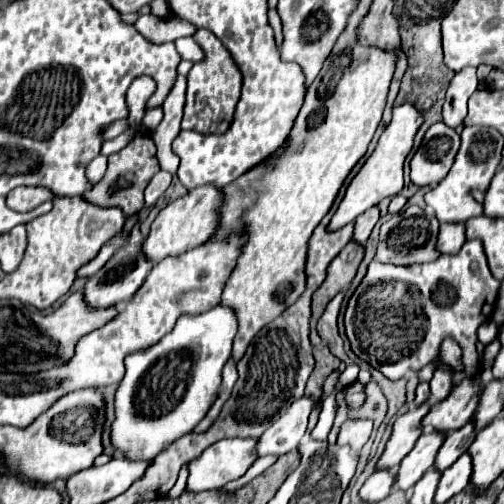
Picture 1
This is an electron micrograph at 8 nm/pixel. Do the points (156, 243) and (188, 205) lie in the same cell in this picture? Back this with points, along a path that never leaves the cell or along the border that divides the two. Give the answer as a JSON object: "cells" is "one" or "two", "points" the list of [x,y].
{"cells":"one","points":[[172,228]]}

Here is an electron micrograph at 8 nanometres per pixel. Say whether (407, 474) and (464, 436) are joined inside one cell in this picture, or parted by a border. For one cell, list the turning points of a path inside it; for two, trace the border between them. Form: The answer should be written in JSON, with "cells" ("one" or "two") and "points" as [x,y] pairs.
{"cells":"two","points":[[433,467],[435,456],[437,455],[438,449],[442,446],[445,436]]}

